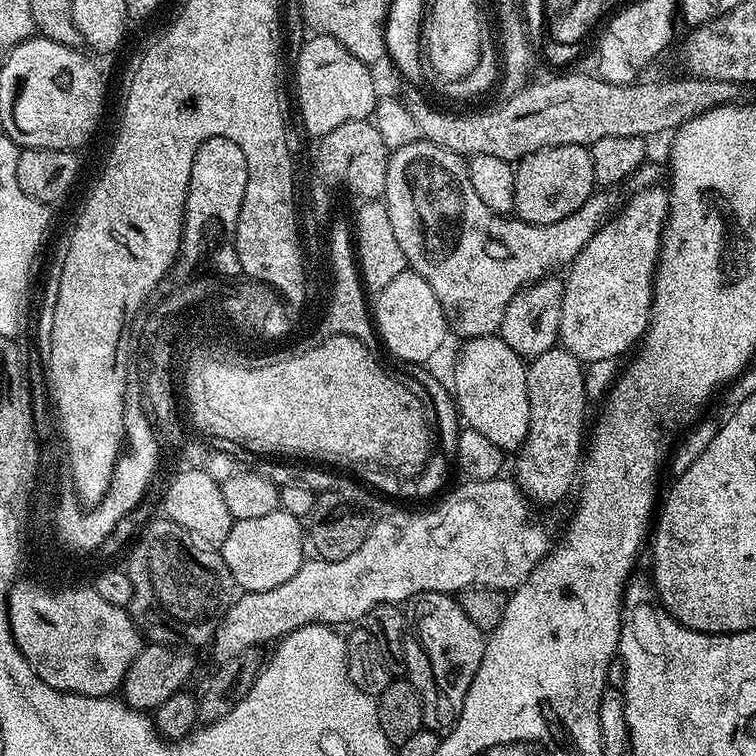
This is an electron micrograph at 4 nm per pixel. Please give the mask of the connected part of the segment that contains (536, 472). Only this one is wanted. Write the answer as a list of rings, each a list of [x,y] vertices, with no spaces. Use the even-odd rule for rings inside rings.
[[[557,346],[538,354],[527,365],[526,390],[530,398],[530,430],[524,439],[516,460],[514,483],[533,505],[556,504],[568,496],[568,491],[575,489],[582,467],[582,453],[586,448],[584,436],[584,411],[588,408],[590,397],[585,390],[584,368],[581,361],[574,358],[562,346]]]

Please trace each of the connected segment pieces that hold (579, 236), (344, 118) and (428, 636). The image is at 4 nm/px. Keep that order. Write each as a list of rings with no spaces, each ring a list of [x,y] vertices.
[[[421,138],[411,140],[389,155],[382,203],[388,208],[390,226],[394,226],[394,235],[398,238],[398,246],[402,246],[402,254],[408,259],[408,268],[430,282],[430,290],[438,294],[449,329],[464,340],[473,340],[499,333],[502,314],[506,314],[506,306],[510,306],[514,294],[521,288],[553,275],[559,264],[571,265],[586,242],[590,242],[613,215],[612,196],[608,192],[611,191],[593,191],[590,199],[574,210],[574,214],[553,224],[527,224],[525,220],[492,212],[490,206],[478,198],[474,186],[470,186],[463,155]]]
[[[312,34],[312,37],[300,48],[296,56],[296,100],[300,103],[300,116],[304,119],[304,128],[315,138],[323,138],[330,130],[338,130],[342,122],[367,120],[375,113],[378,93],[376,80],[372,77],[373,69],[364,64],[342,42],[323,34]]]
[[[423,592],[406,604],[404,667],[406,679],[418,690],[424,707],[424,728],[447,733],[462,714],[466,690],[482,666],[486,633],[478,630],[462,610],[459,599],[447,592]]]

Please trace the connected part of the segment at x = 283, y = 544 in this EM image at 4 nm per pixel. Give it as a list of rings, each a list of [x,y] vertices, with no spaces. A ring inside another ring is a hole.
[[[279,510],[266,514],[266,518],[235,521],[222,545],[222,555],[232,575],[233,585],[244,592],[261,592],[274,590],[274,586],[282,586],[282,582],[294,578],[306,559],[306,532],[300,529],[300,524],[297,517]]]

